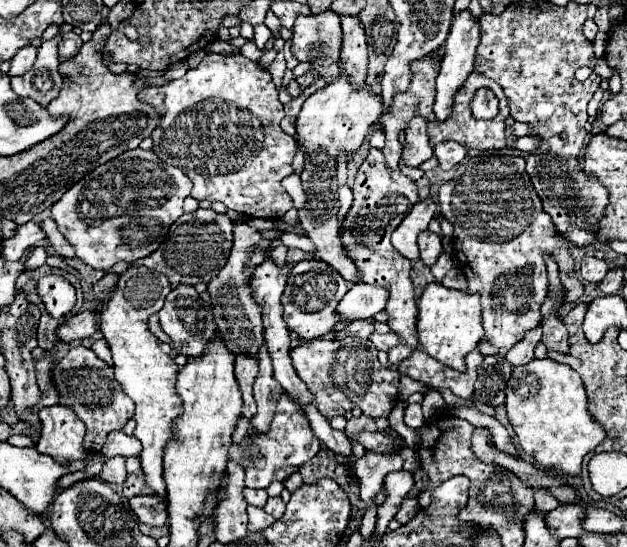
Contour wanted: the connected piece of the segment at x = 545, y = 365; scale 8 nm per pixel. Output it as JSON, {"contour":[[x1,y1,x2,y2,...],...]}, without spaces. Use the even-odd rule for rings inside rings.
{"contour":[[534,359,528,365,512,369,512,377,506,383,506,413,508,421,514,427,514,433,520,441,520,447,536,459,544,469,556,469,566,475,580,475,580,465,586,453,594,451,598,443,604,441,604,429,590,417,586,409,586,393,580,375,568,365,556,363,552,359]]}

